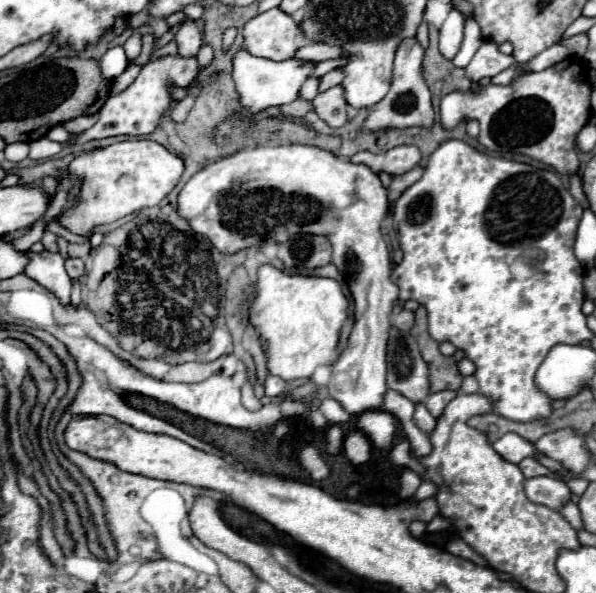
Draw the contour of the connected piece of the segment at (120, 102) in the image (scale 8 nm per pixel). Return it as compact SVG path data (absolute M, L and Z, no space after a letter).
M179 54L175 56L161 56L161 58L155 58L151 62L147 62L139 76L135 78L135 82L131 86L127 86L123 92L119 94L113 94L107 98L107 102L103 104L101 112L99 112L99 120L85 132L77 134L77 136L71 136L67 142L53 142L49 138L41 138L41 140L35 140L31 142L31 148L37 148L37 150L31 150L31 158L33 160L41 160L41 158L51 158L55 154L59 154L63 148L67 146L73 146L73 144L83 144L83 142L89 142L93 138L109 138L109 136L119 136L119 134L127 134L127 136L147 136L151 134L159 124L161 124L161 118L163 114L167 112L169 104L173 102L171 98L171 88L187 88L195 76L199 74L199 68L197 68L197 58L183 58Z

